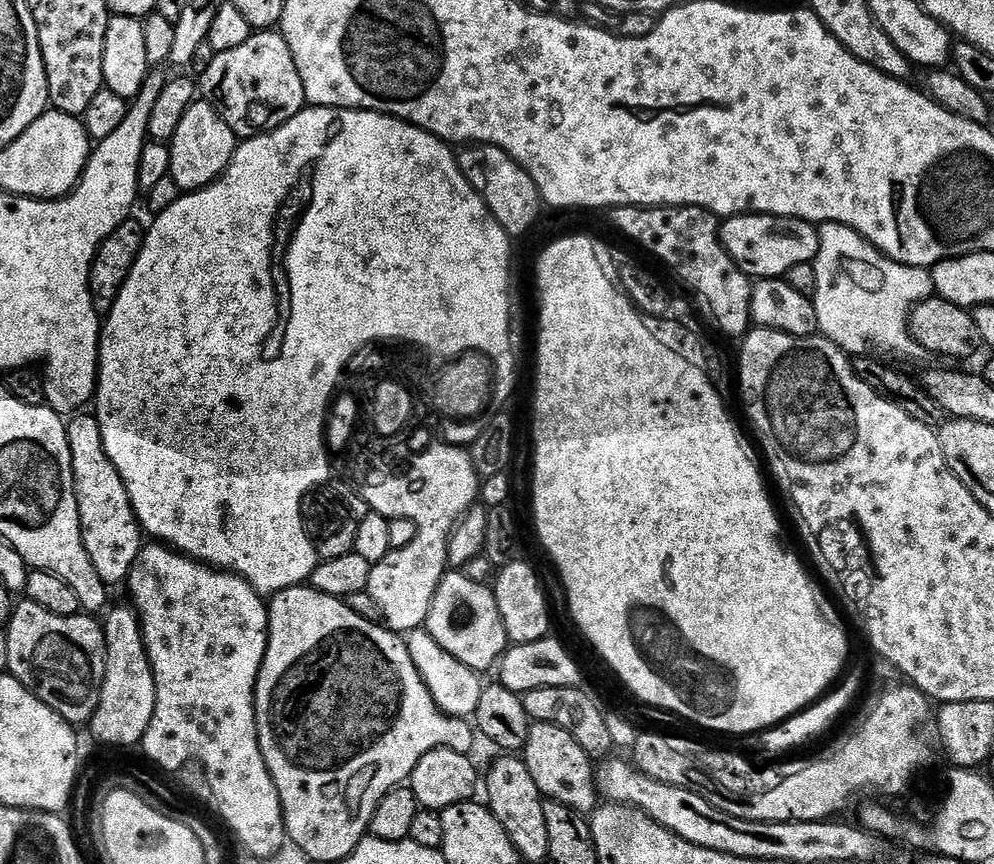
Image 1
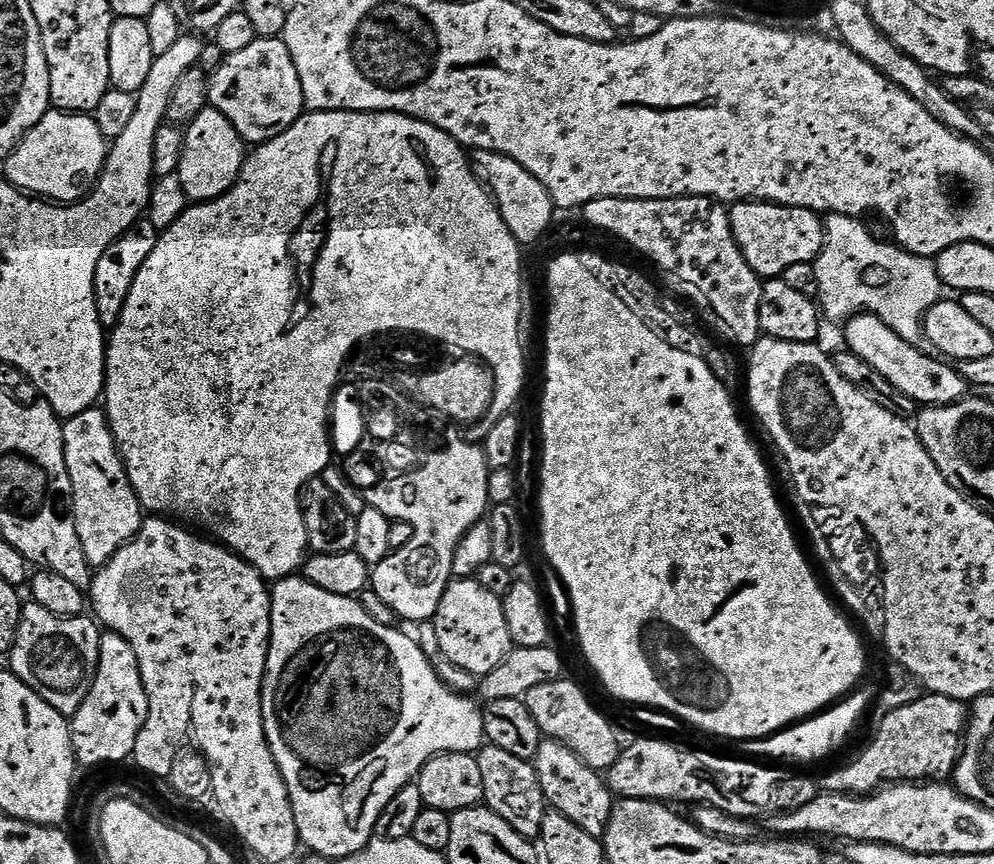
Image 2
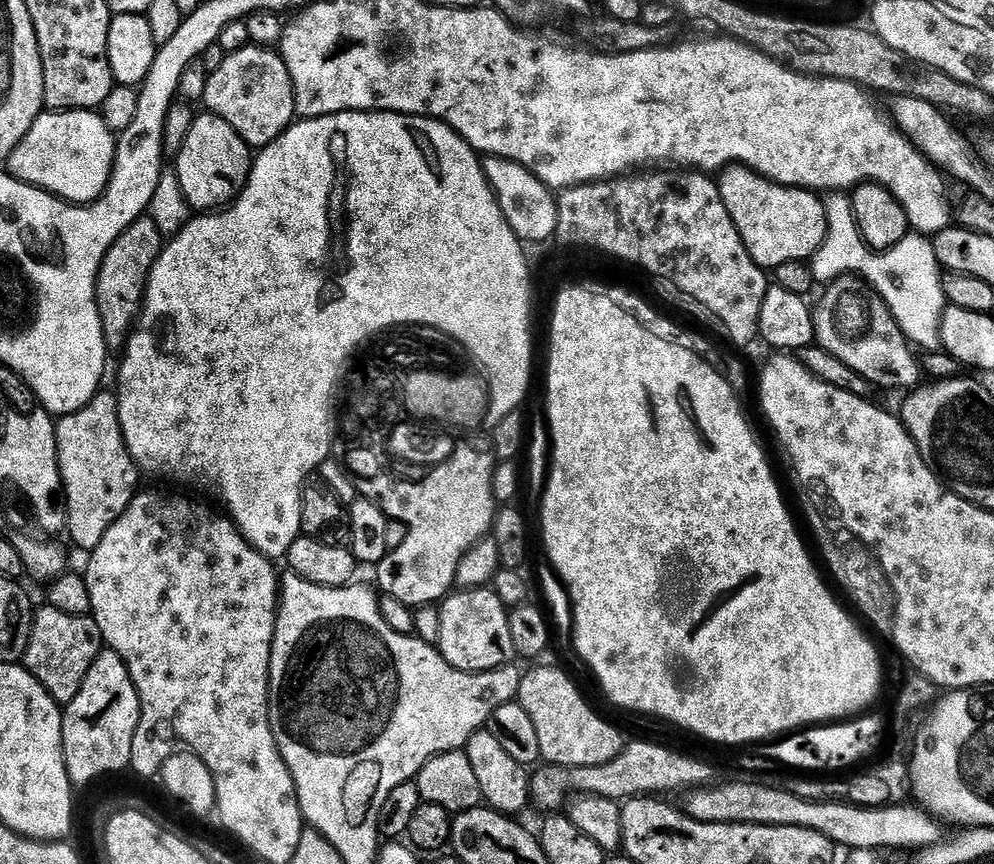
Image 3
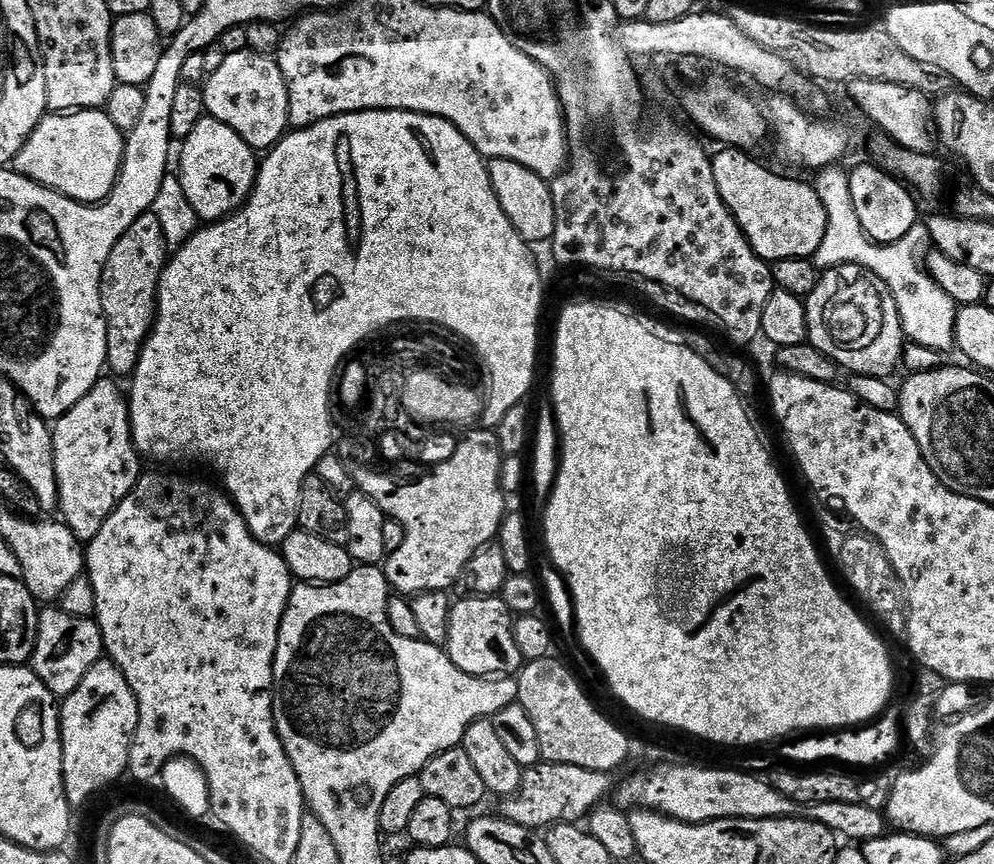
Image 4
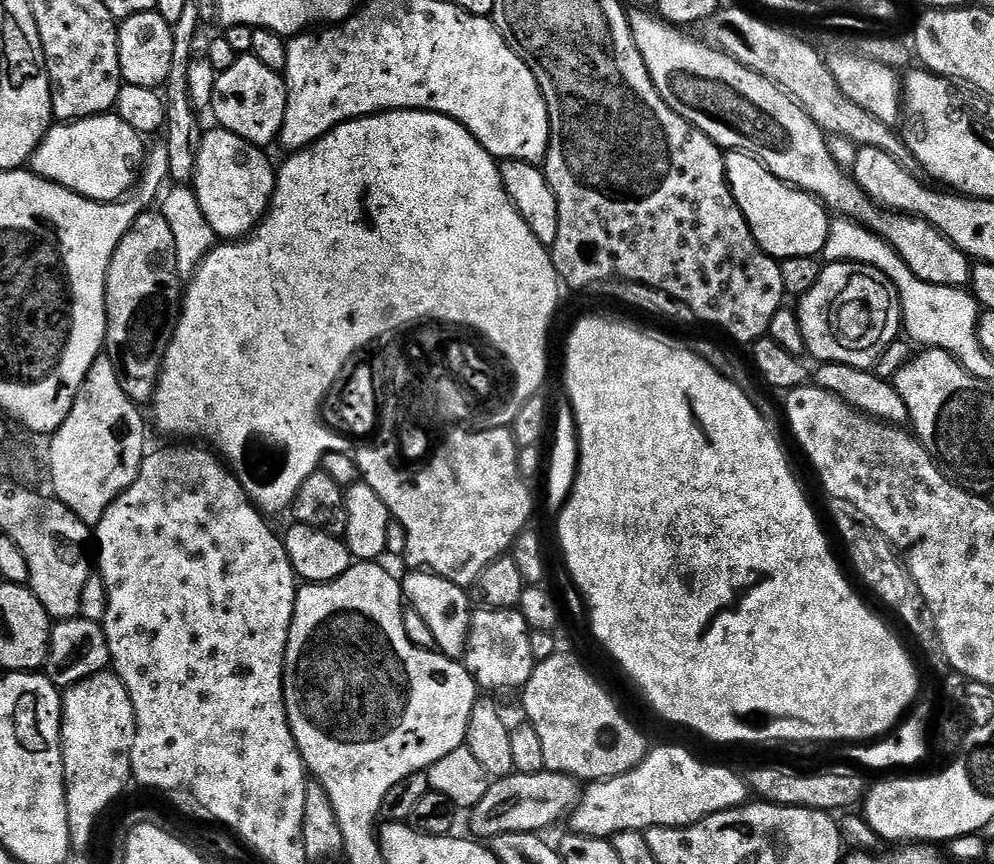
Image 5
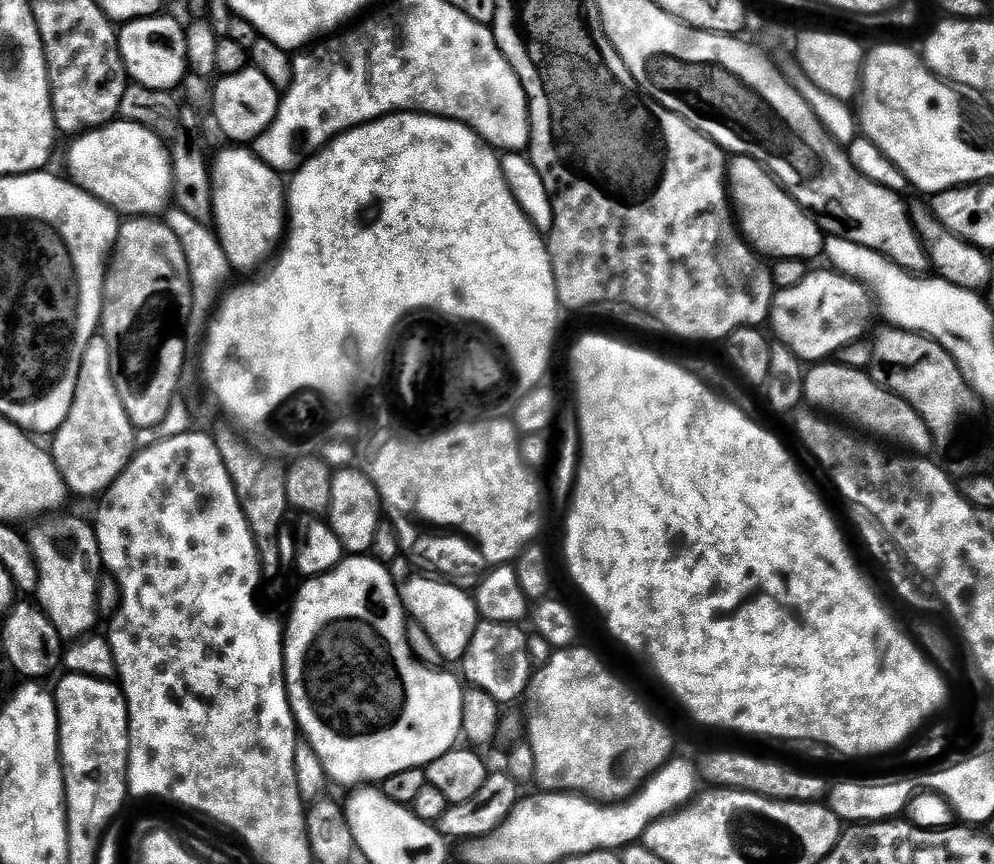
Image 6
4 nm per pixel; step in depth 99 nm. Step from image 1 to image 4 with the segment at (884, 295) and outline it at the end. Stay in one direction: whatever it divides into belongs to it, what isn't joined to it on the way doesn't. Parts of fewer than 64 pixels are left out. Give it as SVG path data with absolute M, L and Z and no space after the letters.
M840 166L824 168L815 173L814 187L822 206L828 215L826 222L826 234L818 246L815 254L817 268L827 270L836 268L840 264L860 264L867 268L869 272L874 273L886 286L892 291L892 297L896 299L898 314L900 315L900 324L904 327L905 337L911 343L921 344L924 347L930 347L934 351L947 353L948 347L951 349L956 342L956 313L958 305L952 301L950 294L942 290L934 282L934 278L928 276L927 271L922 267L922 261L930 248L930 237L927 227L917 226L911 228L908 232L906 242L898 244L873 244L872 239L862 230L862 222L858 222L858 214L854 214L854 202L850 199L850 182L848 181L848 172Z

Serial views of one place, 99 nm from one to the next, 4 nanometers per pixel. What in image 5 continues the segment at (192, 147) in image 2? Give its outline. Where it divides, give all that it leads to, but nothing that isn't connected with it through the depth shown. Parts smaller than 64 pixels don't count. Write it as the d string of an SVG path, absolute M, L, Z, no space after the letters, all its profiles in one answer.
M212 126L200 137L197 146L194 191L210 230L224 242L248 235L268 213L268 203L276 188L277 169L272 168L263 147L238 138L238 134Z

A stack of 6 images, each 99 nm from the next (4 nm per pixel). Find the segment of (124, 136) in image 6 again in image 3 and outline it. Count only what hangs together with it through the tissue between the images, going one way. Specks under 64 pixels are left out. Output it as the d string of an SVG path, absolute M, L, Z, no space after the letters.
M73 110L57 112L41 111L34 126L22 138L22 142L11 152L6 161L6 168L11 175L23 182L42 188L53 196L74 204L86 204L99 200L108 187L108 179L112 177L112 164L118 151L117 137L108 129L103 115L96 110Z

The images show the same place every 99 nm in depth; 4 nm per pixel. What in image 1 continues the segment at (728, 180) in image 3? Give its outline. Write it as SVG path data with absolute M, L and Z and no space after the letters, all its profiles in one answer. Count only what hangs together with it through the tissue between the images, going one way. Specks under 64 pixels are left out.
M757 212L727 217L720 225L720 241L740 269L756 280L787 277L794 266L813 263L820 249L817 225L785 216L763 216Z

